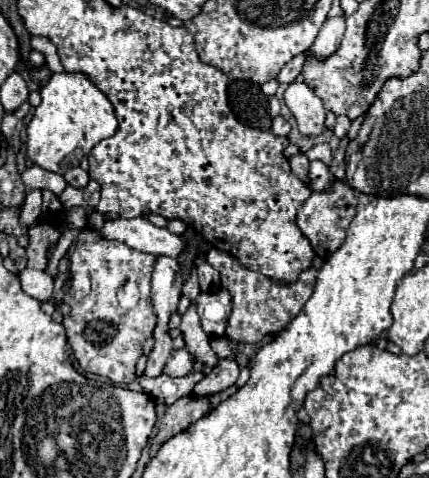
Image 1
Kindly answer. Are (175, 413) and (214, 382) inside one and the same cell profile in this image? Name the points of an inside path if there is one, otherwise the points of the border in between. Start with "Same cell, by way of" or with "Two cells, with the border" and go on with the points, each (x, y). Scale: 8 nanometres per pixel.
Two cells, with the border (193, 393), (194, 396), (199, 397), (211, 396), (237, 383)

